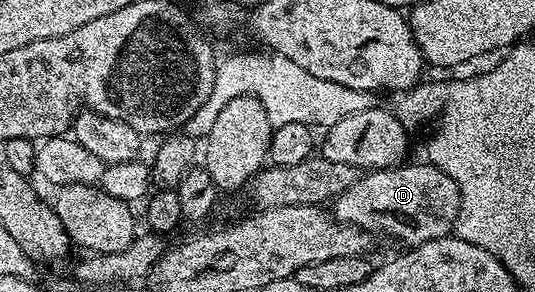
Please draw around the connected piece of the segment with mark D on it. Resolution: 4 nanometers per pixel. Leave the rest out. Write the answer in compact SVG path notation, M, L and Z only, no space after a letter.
M428 163L409 164L366 172L359 183L355 183L355 187L343 191L343 195L332 202L333 216L342 225L353 225L370 235L386 233L389 237L398 237L405 247L450 236L454 232L461 206L461 191L455 179Z

